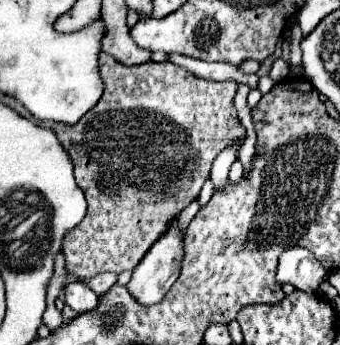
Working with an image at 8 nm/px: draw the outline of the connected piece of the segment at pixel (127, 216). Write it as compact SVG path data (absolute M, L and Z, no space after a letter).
M101 53L101 77L105 81L105 93L99 105L85 113L77 125L39 121L19 105L21 115L55 131L59 143L73 161L75 181L85 193L87 215L77 229L65 233L61 249L65 255L67 273L77 277L91 277L105 271L133 271L151 245L167 231L169 223L177 219L177 215L191 201L197 199L205 179L209 177L215 157L233 143L241 147L247 137L247 131L241 125L233 105L233 97L239 87L239 83L233 79L207 81L169 61L147 61L137 67L125 67L107 53Z

